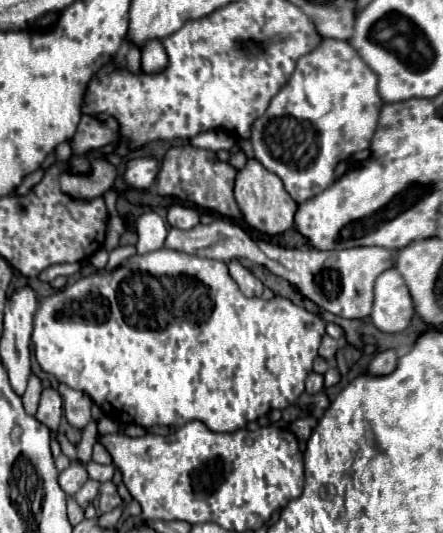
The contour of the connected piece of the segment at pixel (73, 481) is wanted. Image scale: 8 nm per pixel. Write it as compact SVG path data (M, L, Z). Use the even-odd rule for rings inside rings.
M71 462L69 466L67 466L67 470L63 470L63 472L59 472L59 486L61 486L61 490L67 494L67 496L73 496L83 484L85 484L85 480L89 478L89 474L87 474L87 470L85 470L85 466L81 466L81 464L77 464L77 462Z

